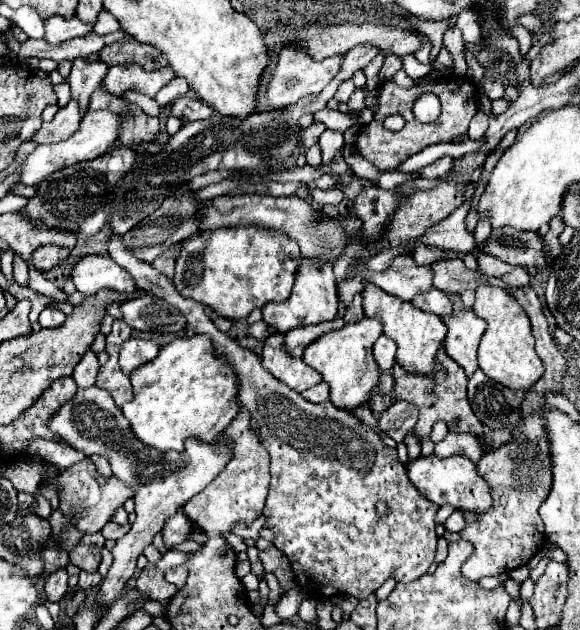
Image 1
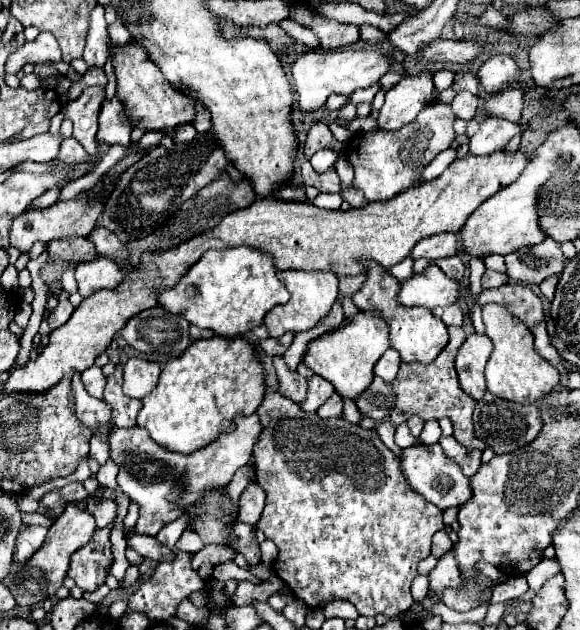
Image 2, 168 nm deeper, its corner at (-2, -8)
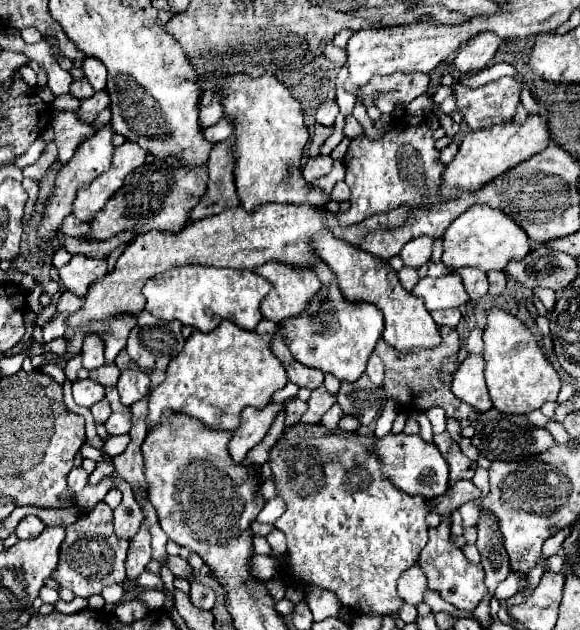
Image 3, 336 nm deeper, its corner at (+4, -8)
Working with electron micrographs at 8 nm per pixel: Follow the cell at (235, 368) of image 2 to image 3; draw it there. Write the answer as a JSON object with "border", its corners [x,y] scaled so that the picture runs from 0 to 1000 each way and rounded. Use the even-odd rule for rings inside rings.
{"border":[[[386,508],[366,527],[331,527],[310,562],[286,587],[286,603],[259,625],[259,657],[252,673],[276,670],[286,648],[334,660],[369,683],[407,683],[414,654],[424,644],[455,648],[497,600],[483,571],[469,562],[469,530],[441,530]]]}

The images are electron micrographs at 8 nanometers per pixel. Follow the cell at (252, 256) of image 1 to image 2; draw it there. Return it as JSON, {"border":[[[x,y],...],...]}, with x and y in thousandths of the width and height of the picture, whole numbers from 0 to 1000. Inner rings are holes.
{"border":[[[410,390],[390,397],[359,397],[321,432],[321,438],[314,438],[314,444],[300,457],[283,460],[272,470],[272,476],[290,495],[317,502],[328,514],[338,514],[345,521],[362,521],[376,533],[403,537],[403,533],[424,533],[438,517],[448,517],[462,492],[469,492],[479,483],[493,483],[500,476],[500,463],[490,457],[490,448],[479,441],[479,425],[472,422],[466,400]]]}

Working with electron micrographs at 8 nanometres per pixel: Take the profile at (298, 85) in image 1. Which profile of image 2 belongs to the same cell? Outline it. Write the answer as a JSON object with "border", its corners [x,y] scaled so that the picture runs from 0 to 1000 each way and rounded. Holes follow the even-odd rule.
{"border":[[[586,79],[586,83],[528,83],[503,102],[503,124],[510,127],[510,152],[517,178],[541,178],[559,168],[569,149],[607,149],[614,140],[631,140],[669,114],[676,92],[652,79]]]}

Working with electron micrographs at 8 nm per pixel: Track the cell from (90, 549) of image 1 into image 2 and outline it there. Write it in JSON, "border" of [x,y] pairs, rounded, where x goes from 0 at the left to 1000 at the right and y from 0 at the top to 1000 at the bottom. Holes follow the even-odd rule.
{"border":[[[169,838],[159,857],[124,883],[117,914],[124,914],[131,930],[145,940],[162,940],[169,930],[179,927],[183,905],[197,889],[190,879],[186,854],[190,838]]]}

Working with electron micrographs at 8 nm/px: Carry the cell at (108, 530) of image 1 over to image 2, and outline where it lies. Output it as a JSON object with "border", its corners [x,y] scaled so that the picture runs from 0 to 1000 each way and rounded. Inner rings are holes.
{"border":[[[224,848],[217,854],[221,867],[231,870],[241,883],[248,886],[259,886],[259,889],[286,889],[286,883],[293,883],[293,870],[286,870],[283,863],[276,863],[269,854],[259,854],[259,851],[245,851],[245,848]]]}

